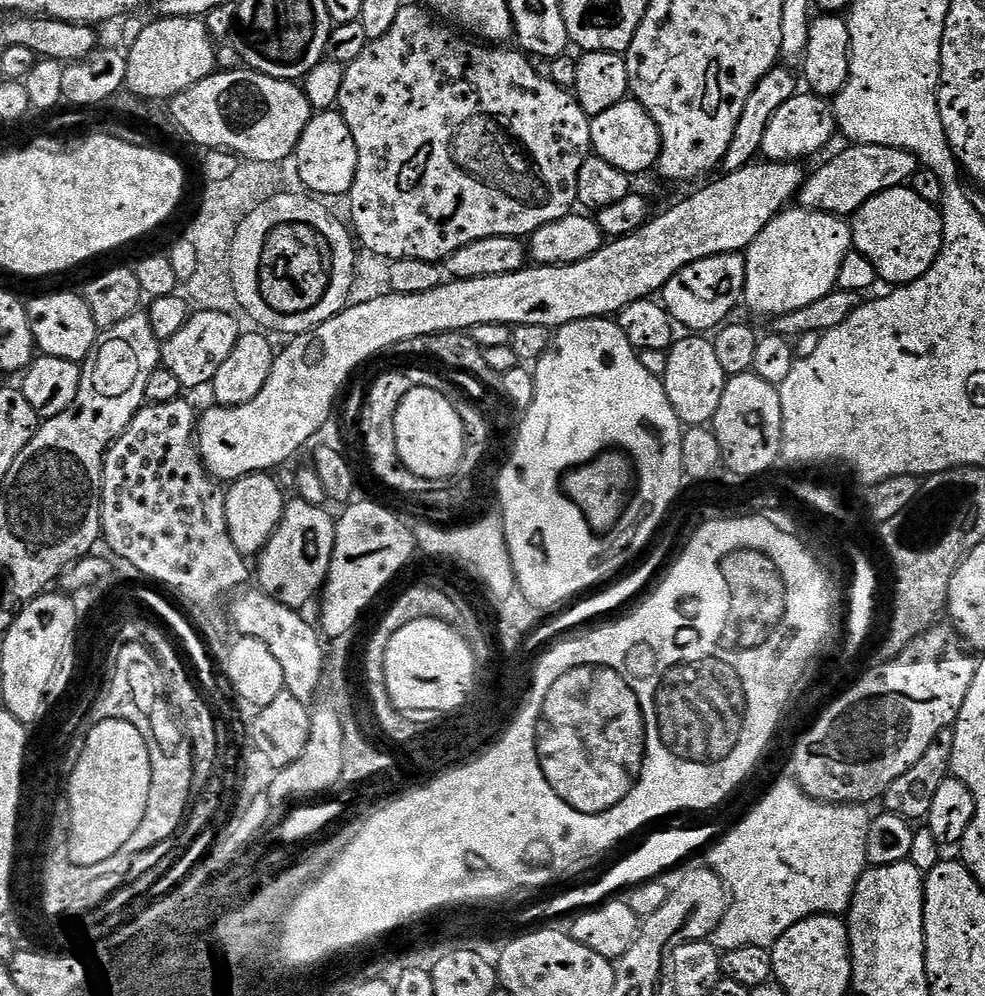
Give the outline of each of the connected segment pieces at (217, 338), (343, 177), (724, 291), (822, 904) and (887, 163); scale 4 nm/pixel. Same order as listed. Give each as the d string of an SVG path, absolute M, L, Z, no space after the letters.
M196 310L189 315L188 321L169 340L162 344L163 367L178 378L178 382L185 389L200 388L211 385L214 374L218 374L218 366L230 358L230 350L238 342L242 334L241 321L230 314L221 312L205 312Z
M320 110L313 115L312 120L306 126L306 130L302 134L302 138L298 142L298 146L296 147L296 151L294 153L294 167L296 169L296 174L301 185L305 184L307 191L309 193L315 194L320 198L328 198L324 196L344 196L347 197L352 190L352 183L354 182L354 178L356 177L356 171L358 170L358 150L354 146L354 138L350 134L350 126L346 126L346 122L344 121L344 117L340 115L339 111L336 110Z
M731 252L702 258L678 270L678 274L674 274L674 278L670 278L668 285L662 289L662 303L679 327L681 324L692 334L708 334L719 329L736 307L741 307L743 294L744 258Z
M788 778L788 780L778 781L757 802L756 809L737 828L730 829L725 834L724 840L718 841L719 839L717 839L711 845L711 848L713 847L712 853L709 854L707 863L713 872L717 872L720 875L720 879L724 881L730 893L728 908L724 912L722 922L712 931L710 937L715 948L719 948L721 953L739 950L741 946L762 946L763 948L771 949L772 945L778 942L778 938L782 938L782 934L786 934L786 930L790 930L790 926L794 926L806 918L811 916L840 916L847 913L848 908L852 905L852 895L856 889L857 882L860 881L860 875L864 873L865 868L869 867L868 855L866 854L866 834L870 823L870 812L868 811L867 807L859 804L823 804L822 801L806 795L795 779Z
M852 142L844 147L848 148L842 149L837 156L830 157L813 176L811 173L805 179L798 193L799 207L808 208L811 212L829 212L835 216L848 218L856 213L863 204L870 202L870 198L874 198L874 194L882 194L891 188L905 187L911 181L912 175L919 172L922 167L920 161L916 159L916 155L904 148L878 146L875 142L870 144Z

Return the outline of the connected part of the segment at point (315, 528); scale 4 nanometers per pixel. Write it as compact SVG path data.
M299 498L289 499L278 527L258 553L254 564L254 576L263 590L282 588L282 598L277 601L286 607L304 610L312 599L321 595L324 581L328 578L330 562L336 545L336 520L327 512L327 507L311 504Z

